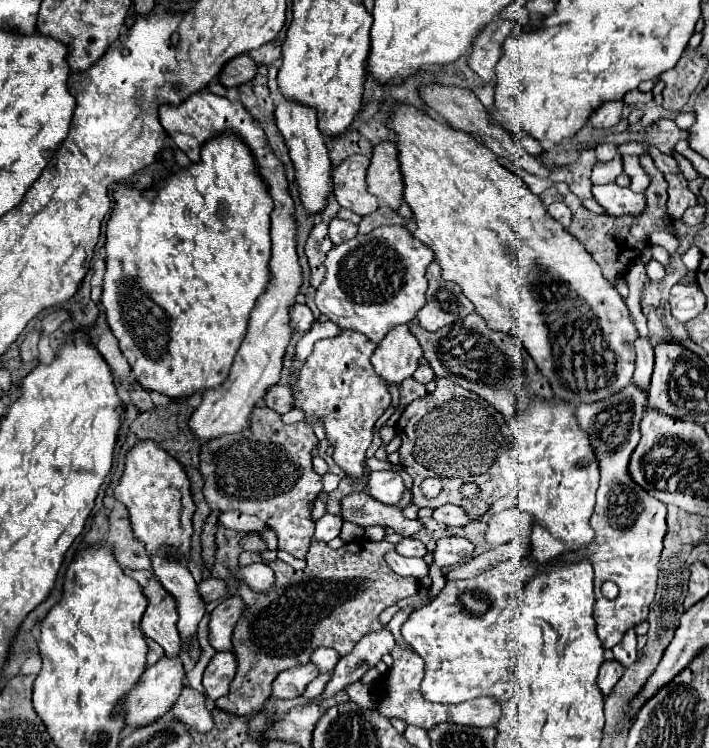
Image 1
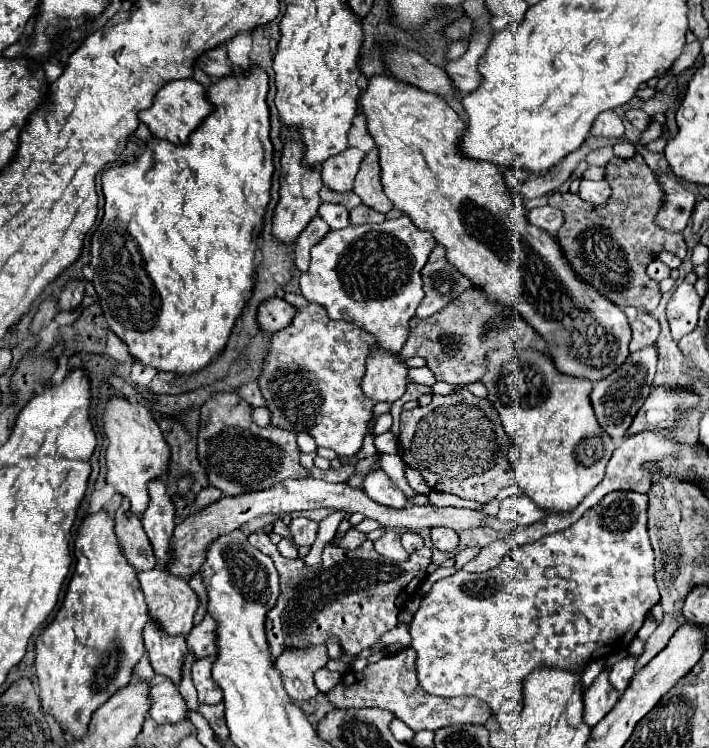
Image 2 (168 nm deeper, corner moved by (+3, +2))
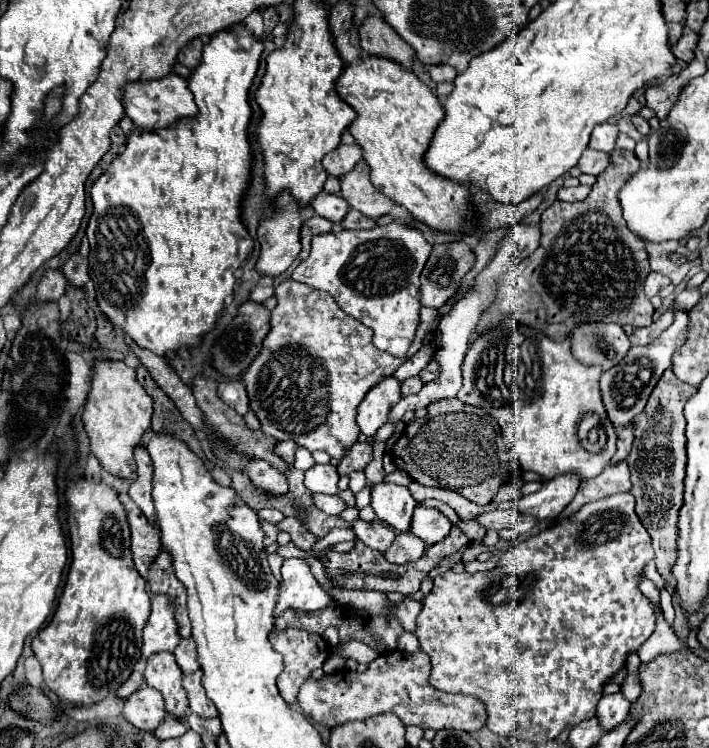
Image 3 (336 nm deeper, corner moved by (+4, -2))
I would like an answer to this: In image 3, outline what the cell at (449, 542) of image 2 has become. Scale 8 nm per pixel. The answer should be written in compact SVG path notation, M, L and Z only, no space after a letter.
M418 505L412 513L410 533L418 535L426 545L440 543L452 529L452 523L438 513L436 509L428 509L424 505Z

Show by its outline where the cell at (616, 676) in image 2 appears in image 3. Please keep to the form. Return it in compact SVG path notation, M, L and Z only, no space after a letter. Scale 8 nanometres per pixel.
M622 691L604 695L598 703L598 719L602 723L602 731L610 731L612 727L620 725L630 713L630 701L624 697Z

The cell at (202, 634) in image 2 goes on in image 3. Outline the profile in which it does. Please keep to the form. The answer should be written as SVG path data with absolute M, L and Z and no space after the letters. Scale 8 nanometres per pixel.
M186 637L178 643L178 647L174 649L174 655L176 655L176 663L180 665L180 669L184 673L192 673L196 669L200 669L200 663L198 663L198 653L196 653L196 641L192 637Z

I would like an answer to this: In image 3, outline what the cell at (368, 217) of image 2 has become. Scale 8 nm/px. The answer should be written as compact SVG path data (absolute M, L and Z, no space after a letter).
M350 209L340 223L340 227L344 227L344 229L372 229L374 225L376 225L374 219L366 217L366 215L362 215L360 211L354 211L354 209Z

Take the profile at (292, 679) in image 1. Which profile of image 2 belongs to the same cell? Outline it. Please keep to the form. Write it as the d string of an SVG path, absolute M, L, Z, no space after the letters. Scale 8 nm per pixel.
M315 645L315 647L287 647L277 659L275 667L281 671L283 687L287 695L297 699L311 699L319 693L313 681L313 673L319 667L325 667L329 661L327 647Z

